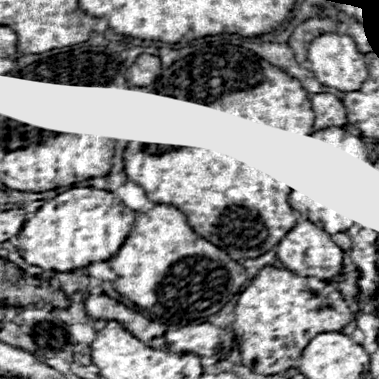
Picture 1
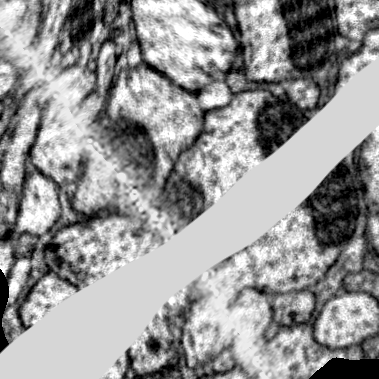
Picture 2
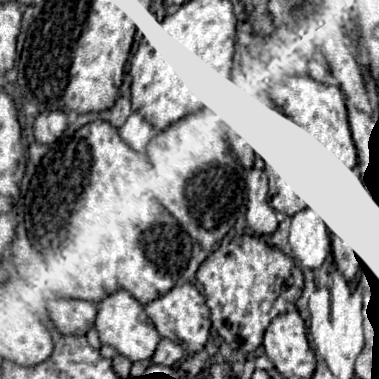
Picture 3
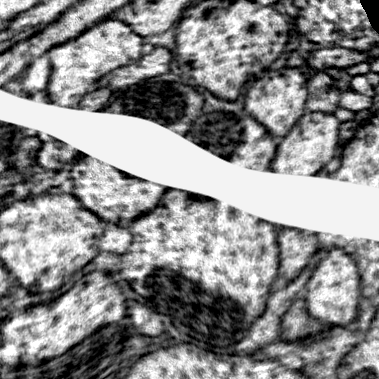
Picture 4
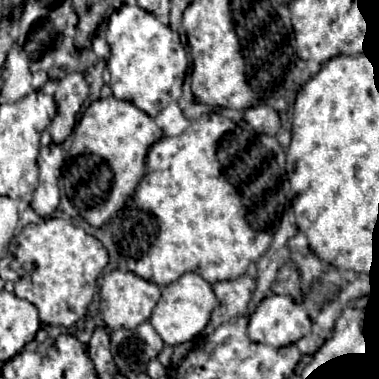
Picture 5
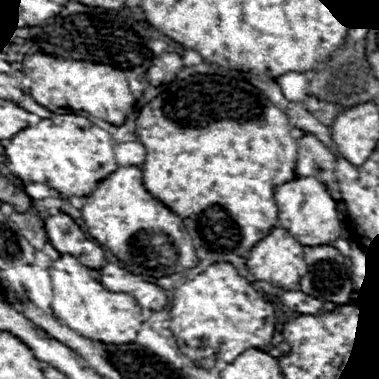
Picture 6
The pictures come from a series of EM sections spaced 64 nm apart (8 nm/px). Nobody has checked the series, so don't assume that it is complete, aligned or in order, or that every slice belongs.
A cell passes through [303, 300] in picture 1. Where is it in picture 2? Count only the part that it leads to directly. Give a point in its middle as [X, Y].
[109, 259]

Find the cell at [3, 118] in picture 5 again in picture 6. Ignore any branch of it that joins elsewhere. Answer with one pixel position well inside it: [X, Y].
[84, 303]

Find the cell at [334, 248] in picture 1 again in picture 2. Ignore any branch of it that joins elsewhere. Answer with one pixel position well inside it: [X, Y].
[212, 326]

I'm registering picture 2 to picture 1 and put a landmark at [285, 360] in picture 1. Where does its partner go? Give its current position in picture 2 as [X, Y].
[58, 264]

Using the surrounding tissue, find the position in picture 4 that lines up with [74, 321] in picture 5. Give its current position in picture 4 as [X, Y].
[281, 40]

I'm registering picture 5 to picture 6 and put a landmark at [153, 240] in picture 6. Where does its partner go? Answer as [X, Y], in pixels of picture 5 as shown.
[98, 176]

